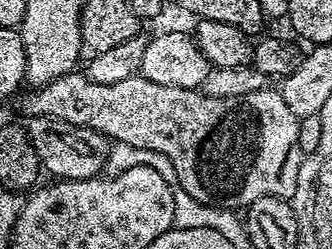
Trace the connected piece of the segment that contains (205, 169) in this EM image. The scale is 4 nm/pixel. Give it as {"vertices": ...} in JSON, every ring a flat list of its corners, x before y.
{"vertices":[[75,71,60,75,58,79,52,79,46,85,39,85,33,91,23,92,17,98,18,109,23,113,23,118,31,117,51,117,52,119,60,119,72,123,76,127,84,127,91,129,93,133,100,133,103,137,111,142,119,145,131,145,132,147,144,147,156,151,160,155,164,155,172,163,172,167,176,171,176,175,180,179,180,187,184,187,184,191,188,191,188,195,192,195,192,199,200,199,200,203,211,205,217,209,233,209,235,211,245,210,246,206,256,203,256,199,264,199,265,197,280,197,283,199,293,198,296,191,296,179,298,178,298,165,295,164,299,160,298,152,298,117,292,115,288,105,284,103,281,92,277,88,267,87,260,91,252,91,252,95,240,95,232,99,216,99,208,97,205,93,196,89,185,89,184,87,163,87,161,83,152,83,148,79,144,79,140,75,129,77,128,79,120,79,120,83,92,83,87,79,85,72]]}

